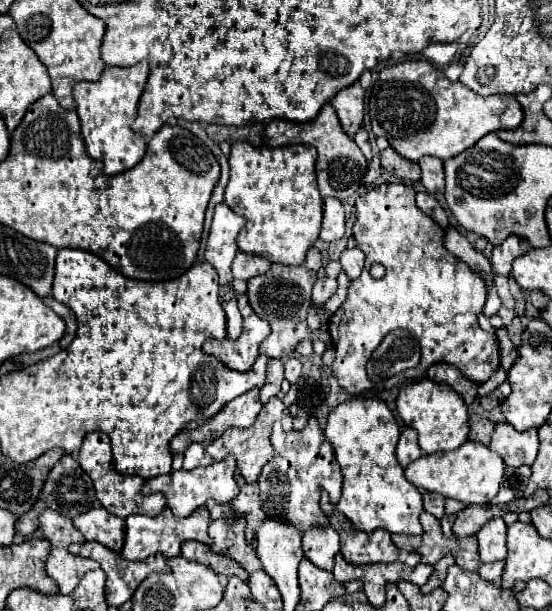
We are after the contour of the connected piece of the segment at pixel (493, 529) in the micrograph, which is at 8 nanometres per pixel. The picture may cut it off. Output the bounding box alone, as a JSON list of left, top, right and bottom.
[476,517,506,563]

